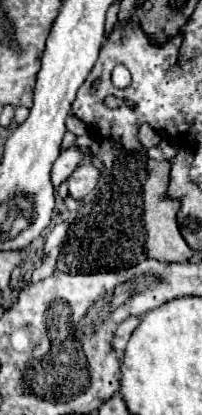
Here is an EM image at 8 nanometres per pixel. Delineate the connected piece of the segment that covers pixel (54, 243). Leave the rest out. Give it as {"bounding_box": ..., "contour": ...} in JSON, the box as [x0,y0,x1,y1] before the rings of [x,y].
{"bounding_box":[44,222,69,255],"contour":[[[64,222],[56,225],[52,229],[44,246],[45,255],[47,255],[48,253],[47,249],[54,249],[61,243],[61,241],[63,241],[66,238],[68,233],[68,228],[69,228],[69,223]]]}

